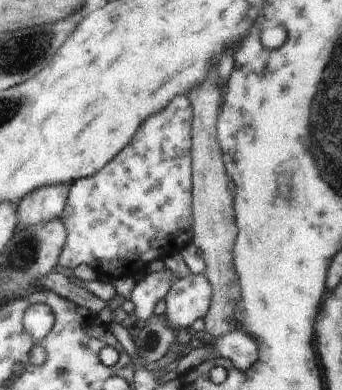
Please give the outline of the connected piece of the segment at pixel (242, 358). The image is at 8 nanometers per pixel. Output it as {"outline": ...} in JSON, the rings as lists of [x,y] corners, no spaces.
{"outline":[[[237,329],[216,340],[216,344],[211,346],[216,356],[228,359],[238,370],[247,371],[259,357],[257,342],[246,331]]]}

